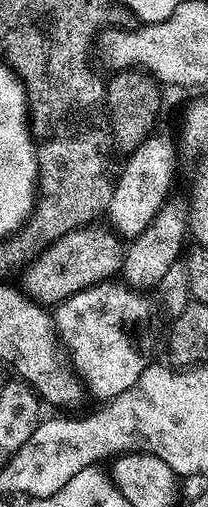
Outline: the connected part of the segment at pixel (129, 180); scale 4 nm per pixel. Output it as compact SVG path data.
M160 134L147 137L137 150L133 150L127 157L127 165L123 168L119 180L114 181L112 200L109 202L105 216L111 219L110 227L120 237L134 238L139 236L153 222L153 218L168 203L167 195L171 192L171 179L177 172L176 143L166 140Z

